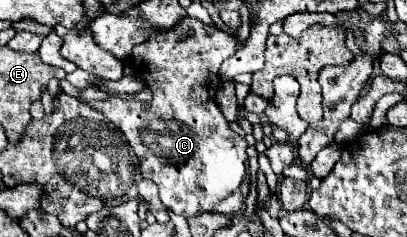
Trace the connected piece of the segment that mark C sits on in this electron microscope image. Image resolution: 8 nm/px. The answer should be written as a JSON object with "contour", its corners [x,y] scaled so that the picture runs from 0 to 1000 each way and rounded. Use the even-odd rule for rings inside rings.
{"contour":[[[455,68],[425,127],[381,143],[327,203],[332,295],[376,388],[366,430],[268,414],[219,439],[248,464],[307,565],[317,616],[342,658],[346,743],[376,759],[391,785],[396,852],[450,920],[499,895],[582,911],[612,819],[607,599],[563,540],[528,439],[528,380],[543,346],[538,278],[577,211],[577,169],[563,143]],[[464,118],[474,118],[474,152],[459,152]]]}

